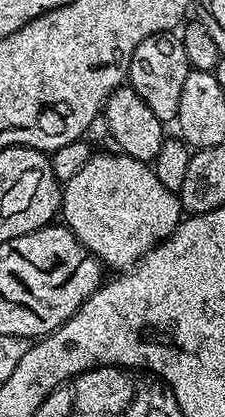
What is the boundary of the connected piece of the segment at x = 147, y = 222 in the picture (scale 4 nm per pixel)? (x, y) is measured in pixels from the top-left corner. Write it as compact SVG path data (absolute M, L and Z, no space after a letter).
M96 151L63 185L61 220L66 228L81 241L88 250L108 269L130 270L139 259L157 244L163 243L171 231L181 223L181 205L176 193L171 192L161 182L157 182L154 167L148 161L125 156L118 151Z

